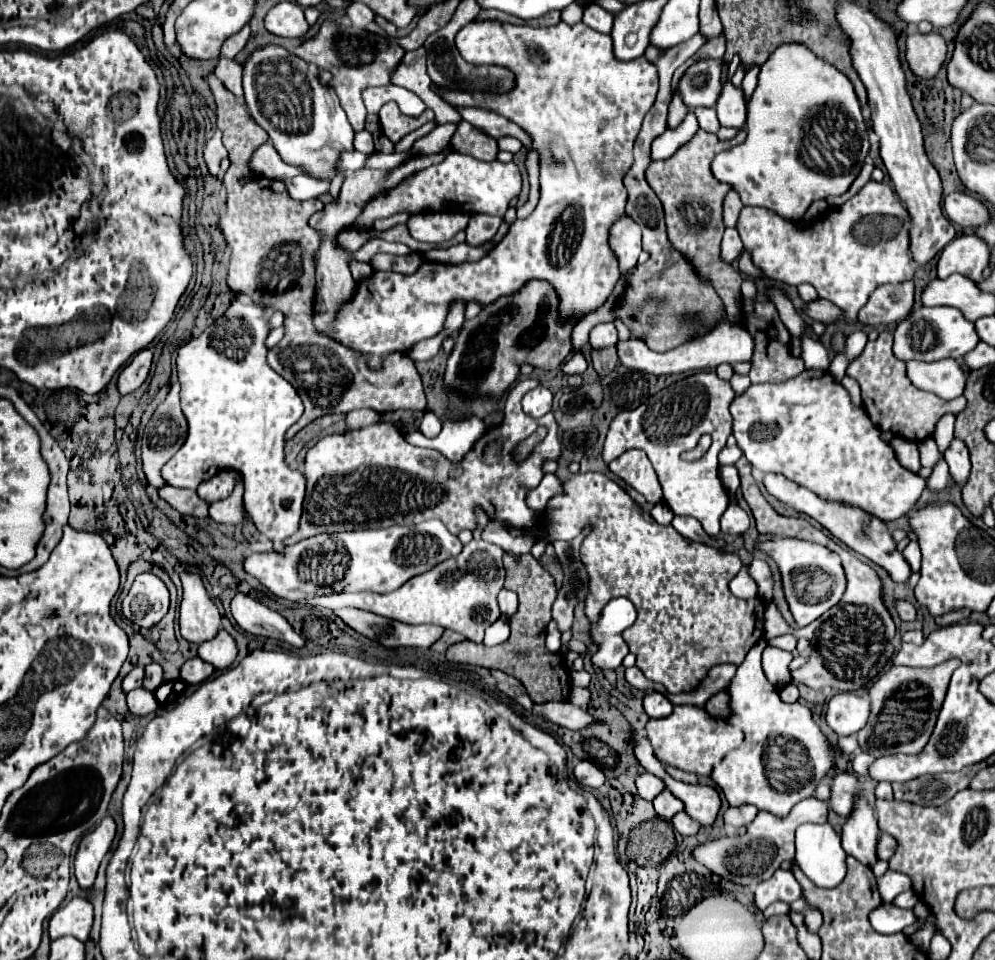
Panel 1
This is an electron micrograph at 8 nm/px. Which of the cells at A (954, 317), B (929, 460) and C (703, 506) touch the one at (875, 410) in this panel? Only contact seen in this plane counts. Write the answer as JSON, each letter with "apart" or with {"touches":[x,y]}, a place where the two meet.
{"A":{"touches":[892,350]},"B":{"touches":[924,439]},"C":"apart"}

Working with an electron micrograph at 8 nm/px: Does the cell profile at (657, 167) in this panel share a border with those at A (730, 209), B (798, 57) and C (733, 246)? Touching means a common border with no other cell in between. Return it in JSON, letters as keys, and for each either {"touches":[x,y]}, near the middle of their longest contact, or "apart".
{"A":{"touches":[721,209]},"B":{"touches":[722,151]},"C":{"touches":[720,249]}}

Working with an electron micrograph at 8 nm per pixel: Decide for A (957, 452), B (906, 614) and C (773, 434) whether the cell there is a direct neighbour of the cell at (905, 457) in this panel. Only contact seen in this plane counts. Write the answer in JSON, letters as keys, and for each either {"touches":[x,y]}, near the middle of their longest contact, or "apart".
{"A":"apart","B":"apart","C":{"touches":[899,462]}}

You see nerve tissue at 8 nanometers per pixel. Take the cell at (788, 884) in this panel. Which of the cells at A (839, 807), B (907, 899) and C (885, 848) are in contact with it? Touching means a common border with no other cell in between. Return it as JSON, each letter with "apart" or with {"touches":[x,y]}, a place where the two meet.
{"A":"apart","B":"apart","C":"apart"}

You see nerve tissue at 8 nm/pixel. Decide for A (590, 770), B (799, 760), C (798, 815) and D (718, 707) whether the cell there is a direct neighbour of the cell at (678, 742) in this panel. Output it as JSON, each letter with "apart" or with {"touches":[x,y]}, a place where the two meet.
{"A":"apart","B":{"touches":[732,749]},"C":"apart","D":{"touches":[709,714]}}

